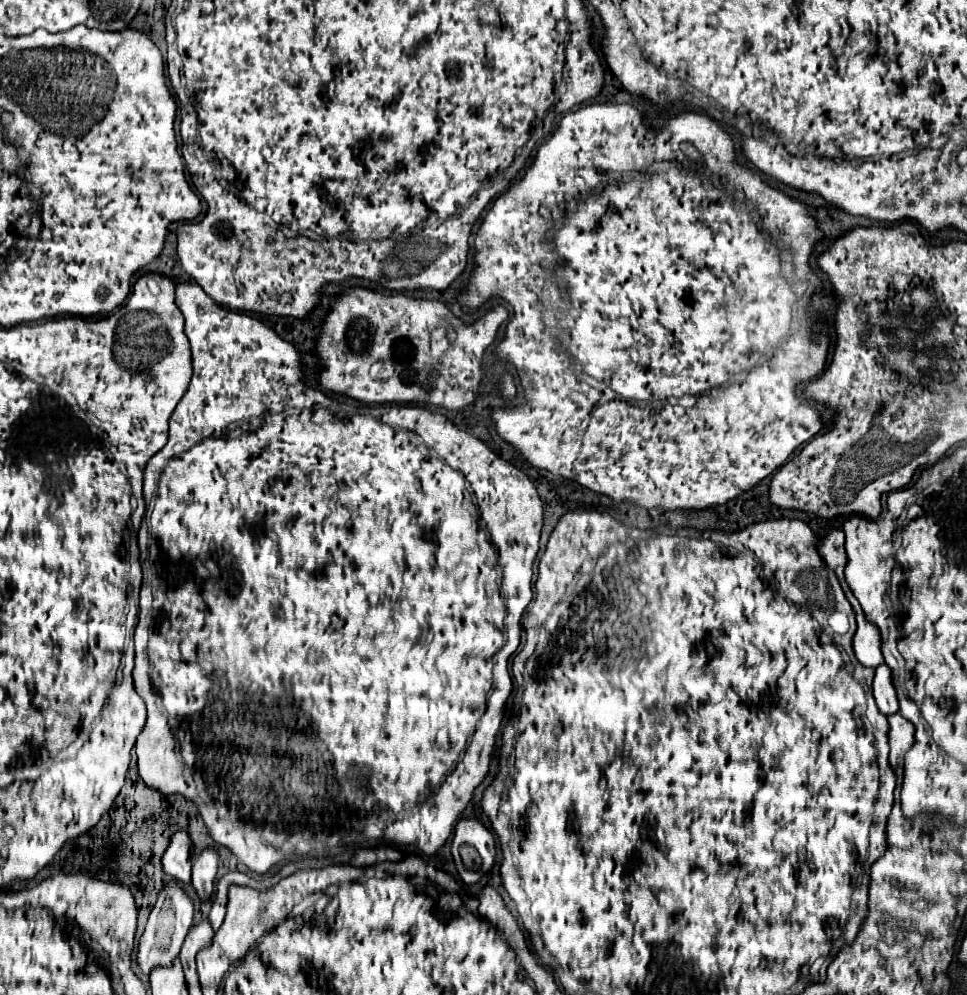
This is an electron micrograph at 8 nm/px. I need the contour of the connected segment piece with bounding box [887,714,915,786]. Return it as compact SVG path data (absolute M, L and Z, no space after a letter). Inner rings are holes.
M891 714L889 718L889 764L895 770L897 786L903 782L903 758L915 742L915 728L901 714Z

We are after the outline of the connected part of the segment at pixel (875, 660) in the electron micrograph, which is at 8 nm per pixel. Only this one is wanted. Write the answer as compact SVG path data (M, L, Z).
M851 604L855 610L855 620L857 620L857 632L853 636L853 652L855 658L867 666L867 668L877 668L883 664L883 654L881 654L881 634L877 626L865 620L863 610L859 604Z

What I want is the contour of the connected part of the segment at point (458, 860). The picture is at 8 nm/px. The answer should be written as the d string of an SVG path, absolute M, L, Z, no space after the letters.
M459 820L451 850L459 878L467 886L479 882L495 866L495 838L479 820Z

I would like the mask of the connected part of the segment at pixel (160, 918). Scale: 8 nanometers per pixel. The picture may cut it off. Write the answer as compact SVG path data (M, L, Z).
M171 882L165 886L165 890L159 894L159 900L149 916L149 922L145 926L145 932L137 946L137 966L143 976L149 976L155 968L173 966L173 960L177 958L181 944L185 936L189 934L189 928L193 926L193 902L187 898L187 894L181 890L177 882Z

